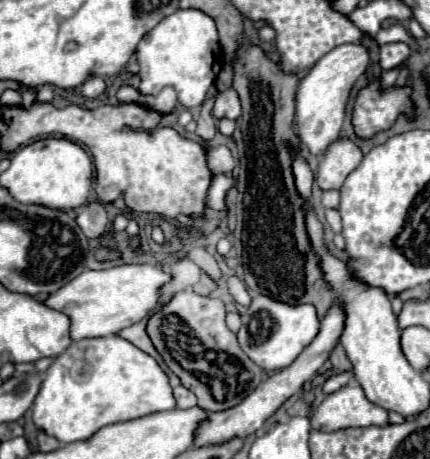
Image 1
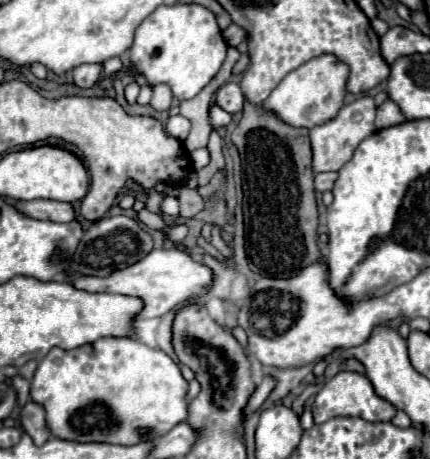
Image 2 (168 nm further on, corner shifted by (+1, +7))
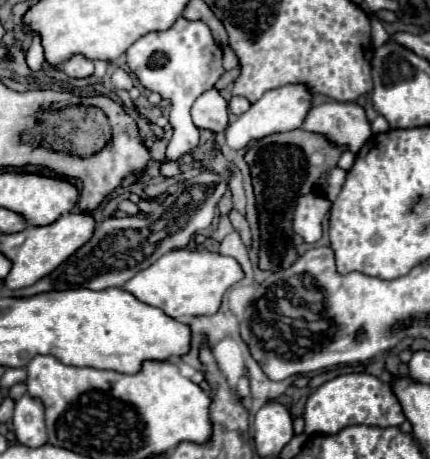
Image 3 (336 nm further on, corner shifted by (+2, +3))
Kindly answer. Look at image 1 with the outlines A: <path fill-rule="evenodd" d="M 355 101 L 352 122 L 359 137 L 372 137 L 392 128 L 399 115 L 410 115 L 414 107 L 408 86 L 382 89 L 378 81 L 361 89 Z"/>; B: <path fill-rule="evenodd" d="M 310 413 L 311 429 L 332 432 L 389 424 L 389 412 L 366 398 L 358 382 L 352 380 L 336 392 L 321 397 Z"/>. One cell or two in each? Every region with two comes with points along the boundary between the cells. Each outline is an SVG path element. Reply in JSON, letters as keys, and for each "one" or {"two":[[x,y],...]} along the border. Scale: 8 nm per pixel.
{"A":"one","B":"one"}

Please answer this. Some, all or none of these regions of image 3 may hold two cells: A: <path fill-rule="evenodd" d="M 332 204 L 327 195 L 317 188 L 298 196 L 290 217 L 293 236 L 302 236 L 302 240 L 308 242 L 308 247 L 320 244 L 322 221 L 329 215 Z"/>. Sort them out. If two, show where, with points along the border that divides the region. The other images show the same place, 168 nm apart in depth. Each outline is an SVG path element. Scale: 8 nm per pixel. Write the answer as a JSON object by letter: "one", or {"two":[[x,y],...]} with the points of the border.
{"A":"one"}

